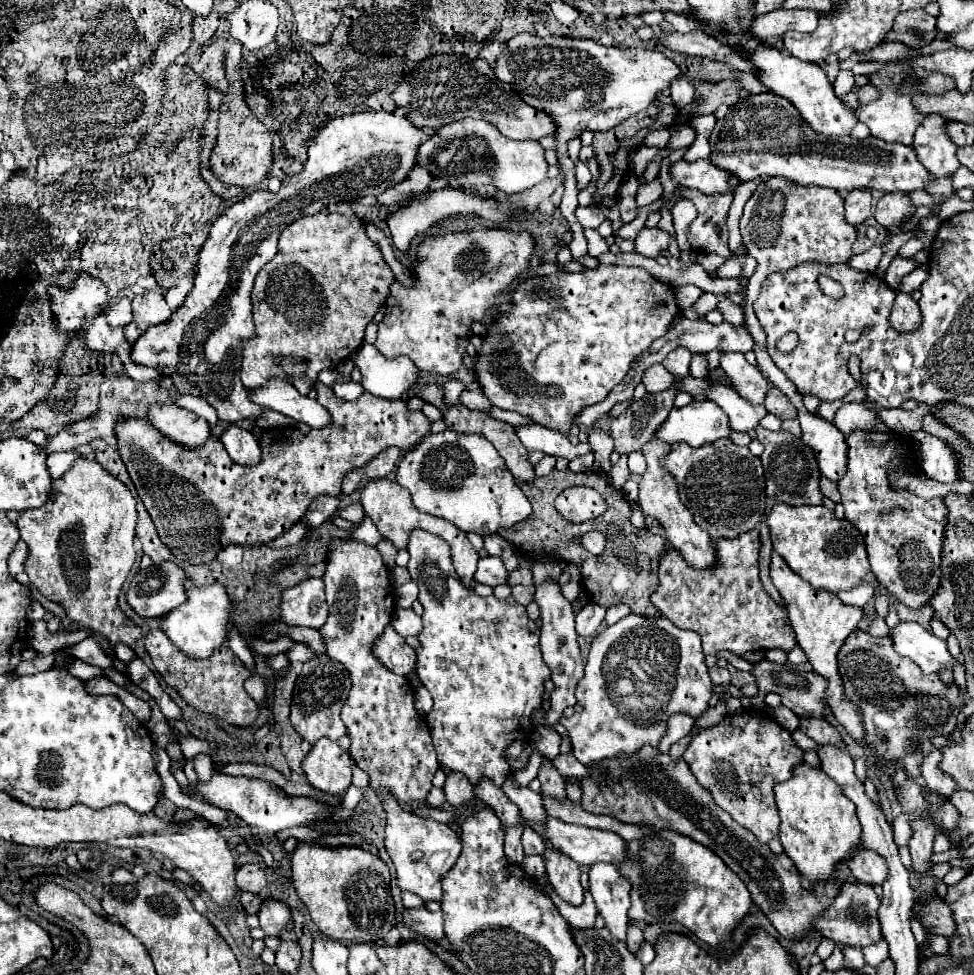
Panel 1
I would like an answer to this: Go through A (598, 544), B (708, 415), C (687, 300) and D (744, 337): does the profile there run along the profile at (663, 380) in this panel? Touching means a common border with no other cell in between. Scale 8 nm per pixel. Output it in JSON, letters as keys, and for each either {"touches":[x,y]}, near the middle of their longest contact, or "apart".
{"A":"apart","B":"apart","C":"apart","D":{"touches":[651,366]}}

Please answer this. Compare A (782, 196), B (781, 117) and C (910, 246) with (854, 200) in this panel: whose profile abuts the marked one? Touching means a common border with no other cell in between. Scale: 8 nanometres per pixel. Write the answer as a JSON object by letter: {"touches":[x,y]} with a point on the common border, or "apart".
{"A":{"touches":[843,216]},"B":{"touches":[859,188]},"C":"apart"}

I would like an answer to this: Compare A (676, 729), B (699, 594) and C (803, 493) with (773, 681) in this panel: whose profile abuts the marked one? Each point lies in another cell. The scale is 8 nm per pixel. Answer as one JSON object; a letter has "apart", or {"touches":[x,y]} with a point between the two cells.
{"A":"apart","B":{"touches":[730,651]},"C":"apart"}

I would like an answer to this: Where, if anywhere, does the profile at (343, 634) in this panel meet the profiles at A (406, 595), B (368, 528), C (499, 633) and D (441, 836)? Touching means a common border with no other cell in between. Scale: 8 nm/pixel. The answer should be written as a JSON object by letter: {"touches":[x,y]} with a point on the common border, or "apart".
{"A":{"touches":[394,598]},"B":{"touches":[362,542]},"C":{"touches":[432,740]},"D":{"touches":[390,793]}}

